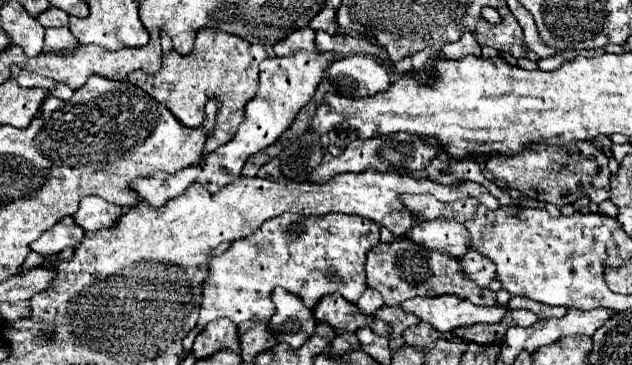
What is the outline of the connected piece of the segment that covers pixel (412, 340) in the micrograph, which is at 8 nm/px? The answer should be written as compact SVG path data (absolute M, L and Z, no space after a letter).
M419 322L411 328L407 328L403 332L403 338L407 344L413 344L413 346L419 346L419 348L431 348L437 340L437 332L427 324L427 322Z

